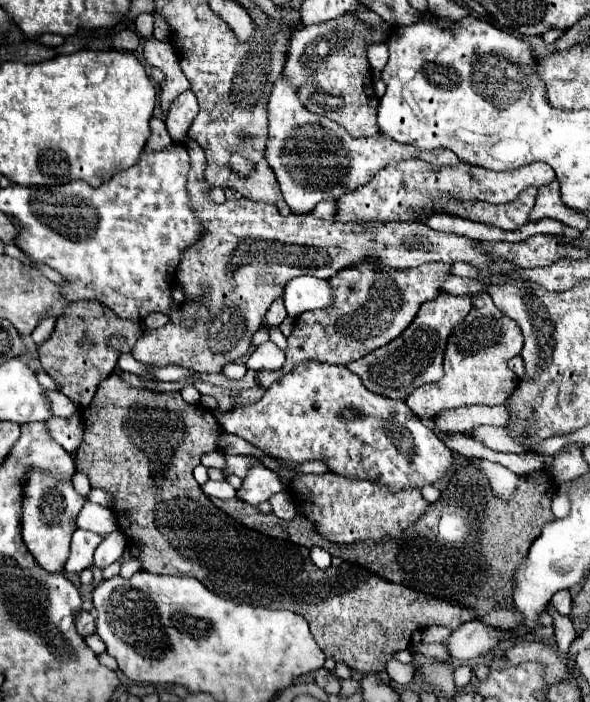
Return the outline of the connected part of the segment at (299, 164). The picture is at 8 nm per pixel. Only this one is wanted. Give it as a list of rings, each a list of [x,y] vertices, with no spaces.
[[[283,75],[275,83],[269,101],[269,135],[265,159],[277,177],[285,203],[295,215],[311,211],[319,201],[337,199],[343,193],[355,191],[395,161],[419,157],[431,165],[459,165],[457,155],[453,155],[451,151],[421,151],[413,145],[397,143],[385,133],[377,133],[371,137],[351,137],[339,123],[307,111],[299,103],[297,91],[289,87]]]

